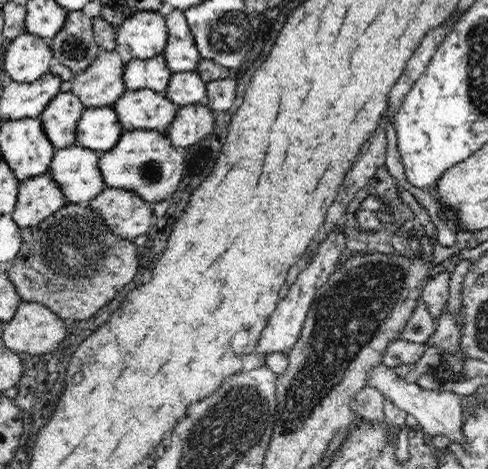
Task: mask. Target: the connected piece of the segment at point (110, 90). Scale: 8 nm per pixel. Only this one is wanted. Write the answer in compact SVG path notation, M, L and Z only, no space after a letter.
M100 51L89 68L71 80L74 94L85 109L114 106L127 90L125 63L114 51Z

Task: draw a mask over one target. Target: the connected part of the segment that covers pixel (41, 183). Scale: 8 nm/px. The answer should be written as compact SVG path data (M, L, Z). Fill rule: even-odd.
M47 173L30 177L18 186L17 201L11 216L20 229L38 226L67 205L64 191Z

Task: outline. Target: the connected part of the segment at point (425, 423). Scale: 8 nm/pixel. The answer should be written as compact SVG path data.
M383 363L374 366L368 372L366 385L374 387L384 395L384 398L390 399L399 409L405 410L406 414L412 415L423 427L422 433L428 432L432 437L438 434L448 436L451 442L462 444L464 442L464 433L462 433L462 412L461 395L449 391L438 392L422 388L416 382L408 383L404 378L399 377L394 369L384 366Z

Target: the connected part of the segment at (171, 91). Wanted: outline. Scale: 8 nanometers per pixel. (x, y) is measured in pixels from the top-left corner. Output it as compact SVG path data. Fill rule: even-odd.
M196 71L173 73L168 87L163 93L178 108L207 102L207 83Z

